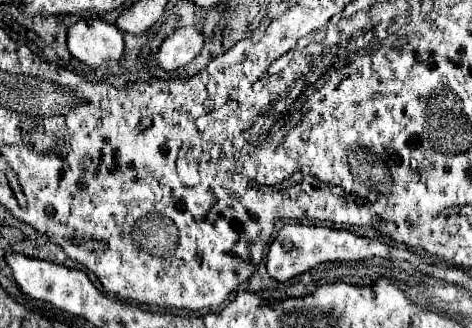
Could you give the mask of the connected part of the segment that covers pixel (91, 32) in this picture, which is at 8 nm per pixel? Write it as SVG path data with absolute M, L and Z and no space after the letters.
M78 20L68 32L68 50L90 68L106 66L124 54L122 32L104 20Z

